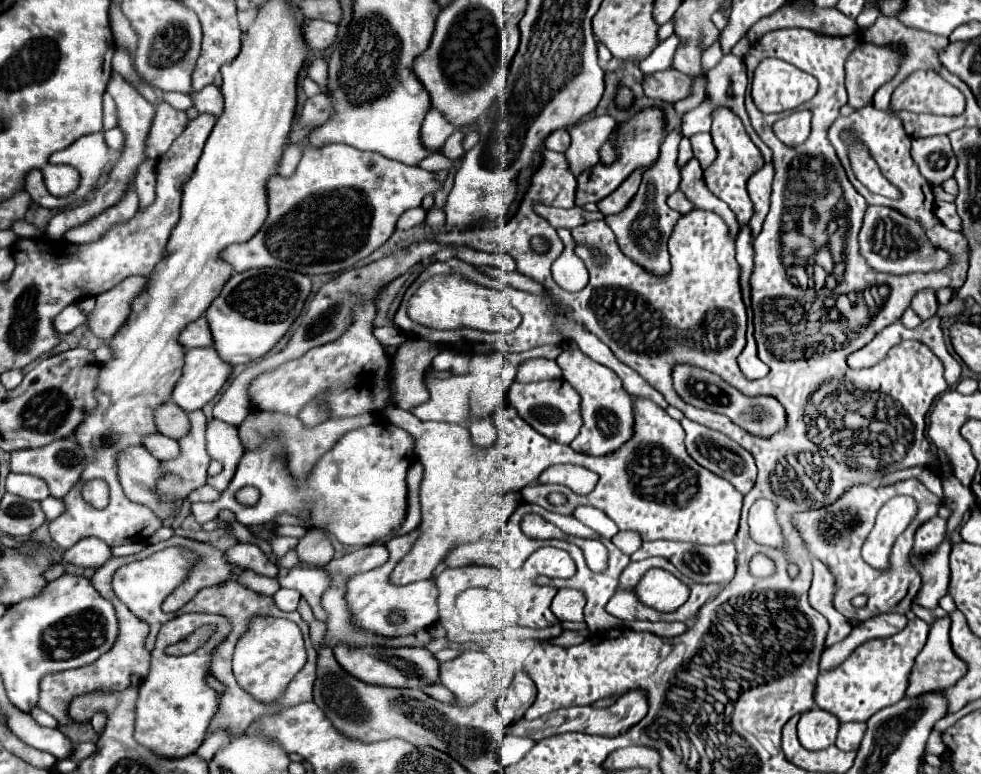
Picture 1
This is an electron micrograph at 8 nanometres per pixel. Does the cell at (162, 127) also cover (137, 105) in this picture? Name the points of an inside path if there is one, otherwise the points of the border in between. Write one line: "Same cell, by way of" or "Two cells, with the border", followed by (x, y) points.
Two cells, with the border (147, 158), (147, 138), (156, 114), (155, 107)

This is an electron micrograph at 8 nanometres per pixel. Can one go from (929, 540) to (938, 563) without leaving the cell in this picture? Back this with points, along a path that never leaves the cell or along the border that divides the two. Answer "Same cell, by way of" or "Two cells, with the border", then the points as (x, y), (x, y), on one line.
Two cells, with the border (912, 553), (917, 557), (917, 560), (921, 560), (925, 556), (935, 553), (941, 547), (941, 544), (945, 542), (946, 538), (948, 538)

